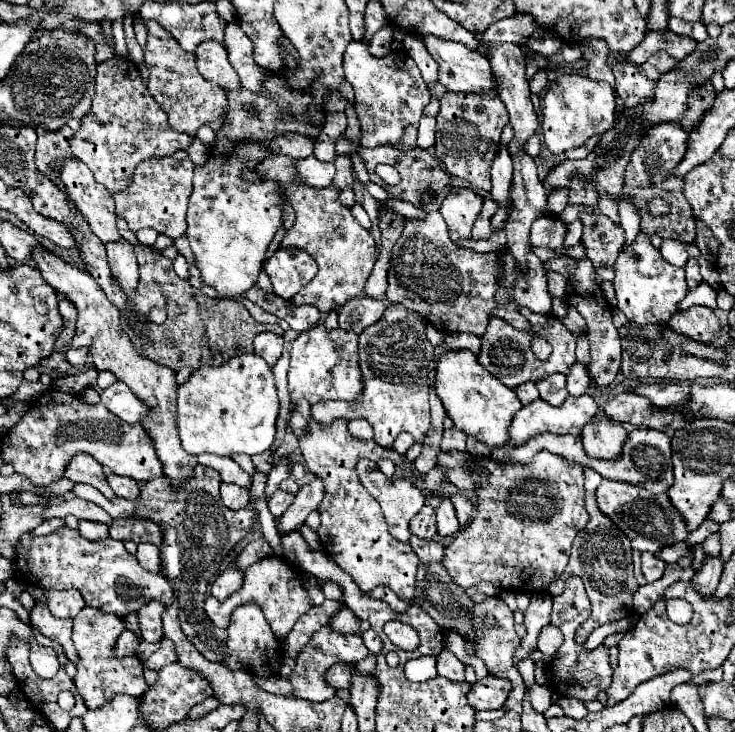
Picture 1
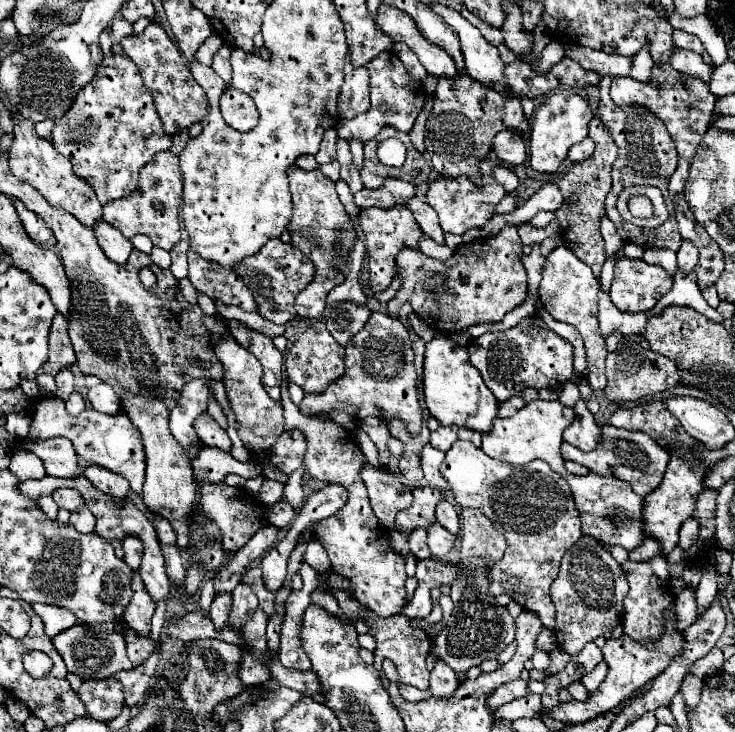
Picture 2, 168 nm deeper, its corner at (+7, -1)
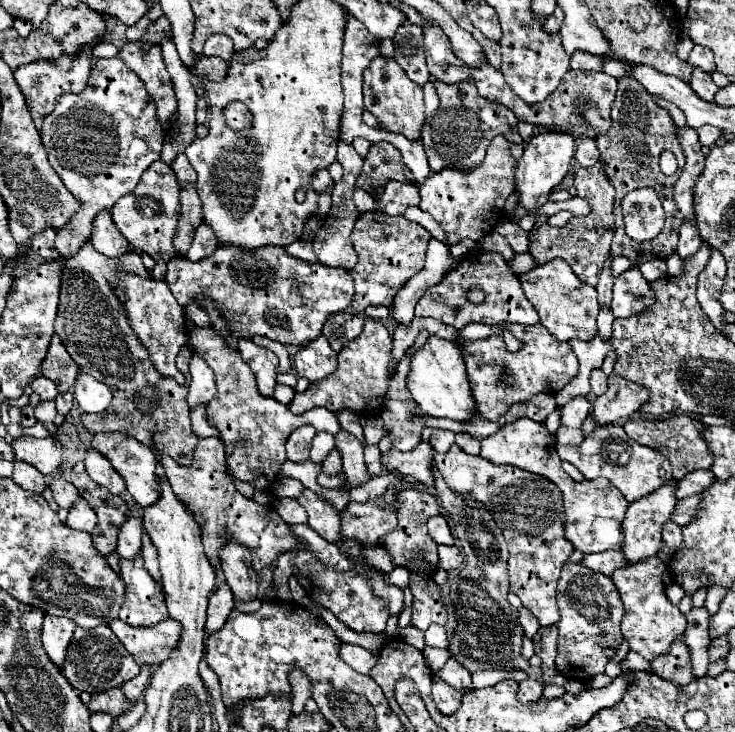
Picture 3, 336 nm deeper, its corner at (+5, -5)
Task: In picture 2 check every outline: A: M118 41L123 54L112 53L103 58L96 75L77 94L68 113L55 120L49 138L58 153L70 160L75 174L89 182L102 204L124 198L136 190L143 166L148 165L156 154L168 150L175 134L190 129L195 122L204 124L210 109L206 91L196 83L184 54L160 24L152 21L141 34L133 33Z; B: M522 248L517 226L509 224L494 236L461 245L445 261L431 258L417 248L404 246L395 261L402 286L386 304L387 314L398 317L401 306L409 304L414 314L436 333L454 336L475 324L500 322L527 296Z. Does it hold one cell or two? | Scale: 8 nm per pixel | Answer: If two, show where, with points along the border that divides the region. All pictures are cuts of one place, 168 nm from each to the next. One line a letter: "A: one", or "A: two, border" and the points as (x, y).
A: two, border (122, 54), (136, 66), (143, 86), (153, 100), (153, 105), (162, 127), (173, 136)
B: one

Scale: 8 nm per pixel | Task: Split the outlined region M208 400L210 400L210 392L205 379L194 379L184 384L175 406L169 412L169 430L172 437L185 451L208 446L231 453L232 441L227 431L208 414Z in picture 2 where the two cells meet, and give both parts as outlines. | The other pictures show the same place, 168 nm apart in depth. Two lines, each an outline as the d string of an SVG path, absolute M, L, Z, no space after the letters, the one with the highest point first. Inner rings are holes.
M194 379L184 384L175 406L169 412L169 430L172 437L187 451L202 447L194 421L208 413L210 392L205 379Z
M208 413L199 416L194 421L194 429L200 437L202 446L215 447L226 453L231 453L232 441L227 431L219 426Z

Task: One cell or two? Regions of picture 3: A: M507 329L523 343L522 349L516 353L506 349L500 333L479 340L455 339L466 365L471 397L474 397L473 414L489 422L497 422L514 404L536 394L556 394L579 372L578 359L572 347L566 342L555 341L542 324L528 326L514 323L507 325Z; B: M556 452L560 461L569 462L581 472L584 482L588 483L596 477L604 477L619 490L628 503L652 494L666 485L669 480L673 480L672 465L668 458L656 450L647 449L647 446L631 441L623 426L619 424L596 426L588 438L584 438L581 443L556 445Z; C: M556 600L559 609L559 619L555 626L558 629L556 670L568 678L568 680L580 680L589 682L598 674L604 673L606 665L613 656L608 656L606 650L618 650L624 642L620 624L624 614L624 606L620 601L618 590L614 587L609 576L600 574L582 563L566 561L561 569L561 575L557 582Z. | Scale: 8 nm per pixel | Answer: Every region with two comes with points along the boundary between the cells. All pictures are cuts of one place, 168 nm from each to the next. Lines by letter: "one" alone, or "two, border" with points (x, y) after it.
A: one
B: one
C: one

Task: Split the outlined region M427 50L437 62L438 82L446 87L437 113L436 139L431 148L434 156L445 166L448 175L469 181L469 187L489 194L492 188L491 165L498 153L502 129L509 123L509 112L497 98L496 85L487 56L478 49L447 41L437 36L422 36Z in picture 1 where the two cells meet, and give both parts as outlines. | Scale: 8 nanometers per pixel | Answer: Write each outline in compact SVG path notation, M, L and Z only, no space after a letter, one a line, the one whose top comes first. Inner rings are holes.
M422 36L427 50L437 62L438 82L446 87L446 90L463 93L485 93L497 95L498 82L495 81L491 65L487 56L481 54L478 49L471 49L461 43L447 41L437 36Z
M446 90L437 113L436 139L431 148L434 156L445 166L448 175L469 181L469 187L489 194L492 188L491 165L498 153L502 129L509 123L509 112L496 95L463 93Z

